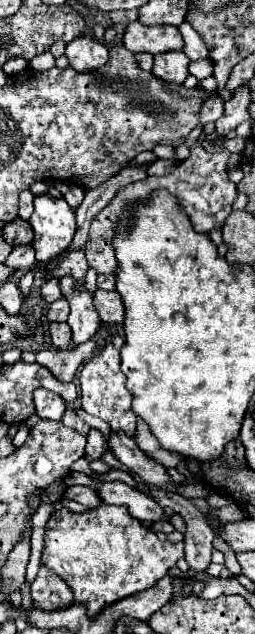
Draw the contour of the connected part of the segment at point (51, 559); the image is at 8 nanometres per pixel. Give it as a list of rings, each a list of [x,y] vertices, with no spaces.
[[[100,504],[92,510],[86,512],[70,512],[66,508],[54,512],[46,524],[46,534],[44,534],[44,550],[42,550],[42,564],[46,564],[50,570],[58,572],[66,584],[74,592],[74,600],[78,604],[84,604],[88,608],[90,618],[98,614],[98,610],[130,596],[142,590],[148,590],[154,586],[162,576],[166,576],[168,568],[176,566],[178,558],[184,556],[184,544],[172,544],[172,542],[162,542],[156,538],[152,530],[148,530],[140,520],[132,518],[126,506],[110,506],[110,504]]]

